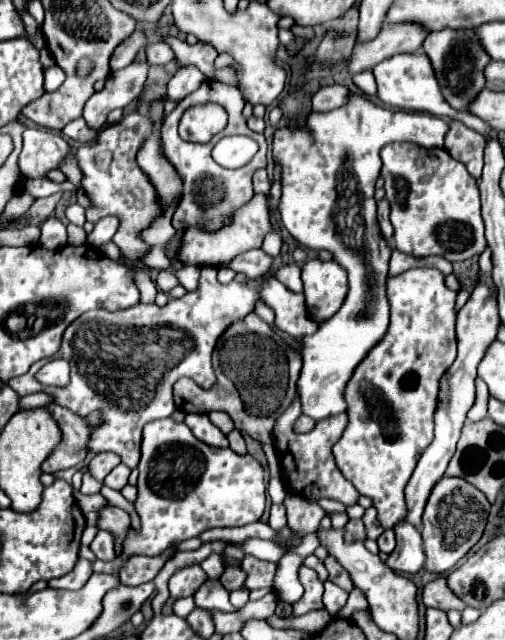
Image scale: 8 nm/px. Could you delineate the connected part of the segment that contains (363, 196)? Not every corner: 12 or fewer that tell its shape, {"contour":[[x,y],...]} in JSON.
{"contour":[[349,92],[277,128],[279,220],[349,272],[303,338],[313,420],[389,326],[379,152],[442,148],[449,124]]}

